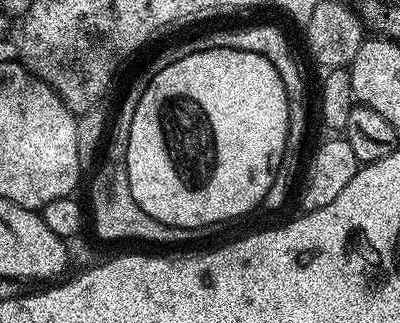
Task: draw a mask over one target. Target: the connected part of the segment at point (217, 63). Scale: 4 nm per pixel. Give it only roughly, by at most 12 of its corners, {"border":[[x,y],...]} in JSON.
{"border":[[206,48],[146,81],[137,204],[180,230],[267,199],[289,134],[273,62]]}

